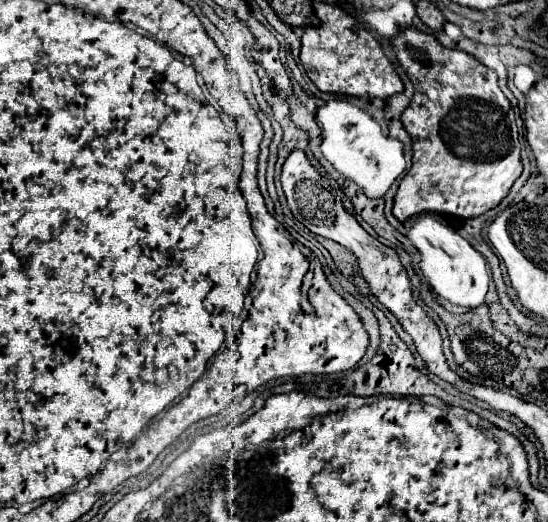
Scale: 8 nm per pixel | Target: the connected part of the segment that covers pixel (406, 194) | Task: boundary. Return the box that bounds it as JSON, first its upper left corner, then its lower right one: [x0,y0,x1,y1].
[392,28,522,222]

